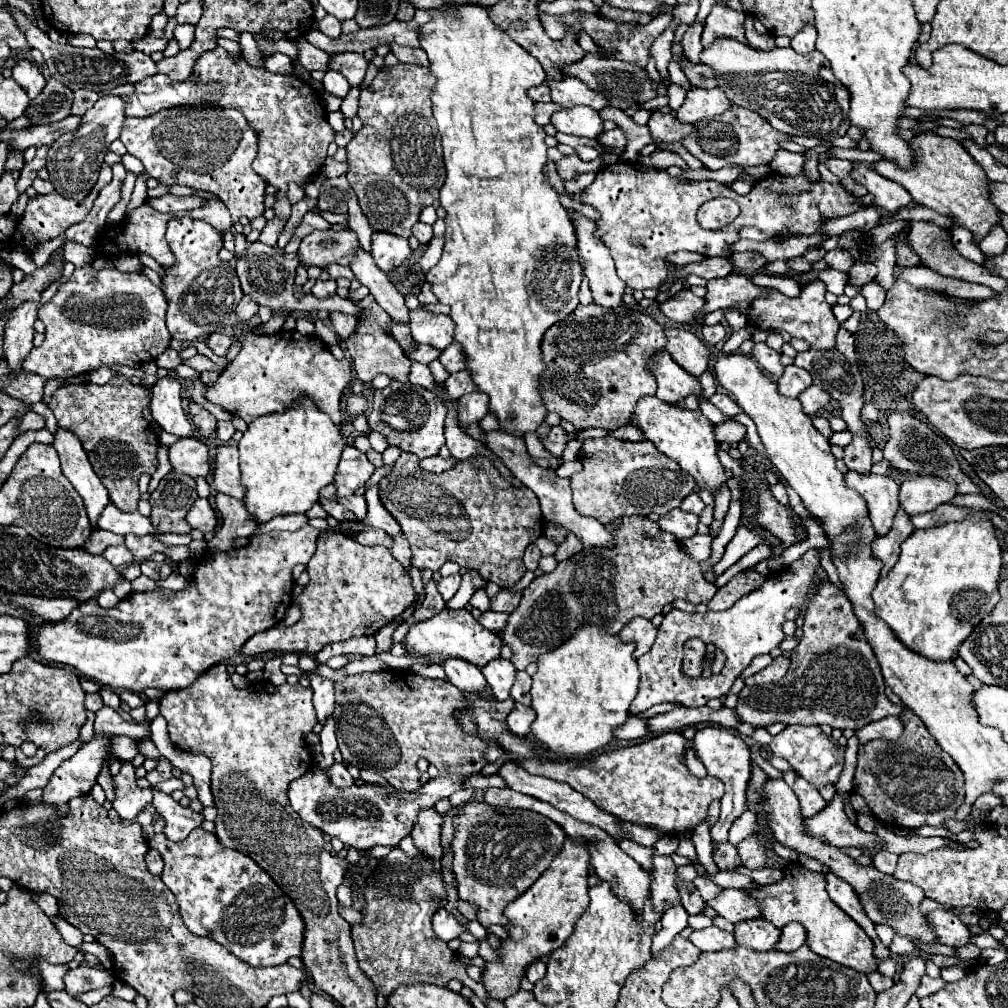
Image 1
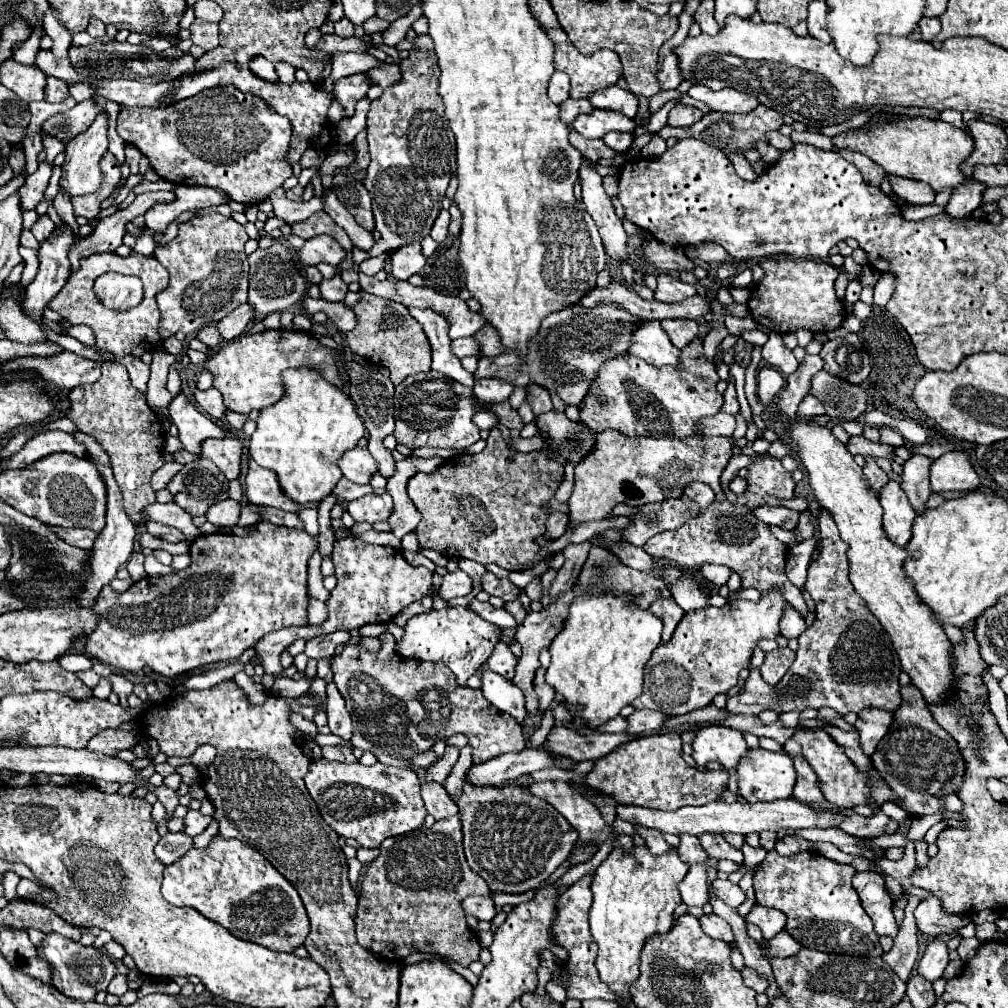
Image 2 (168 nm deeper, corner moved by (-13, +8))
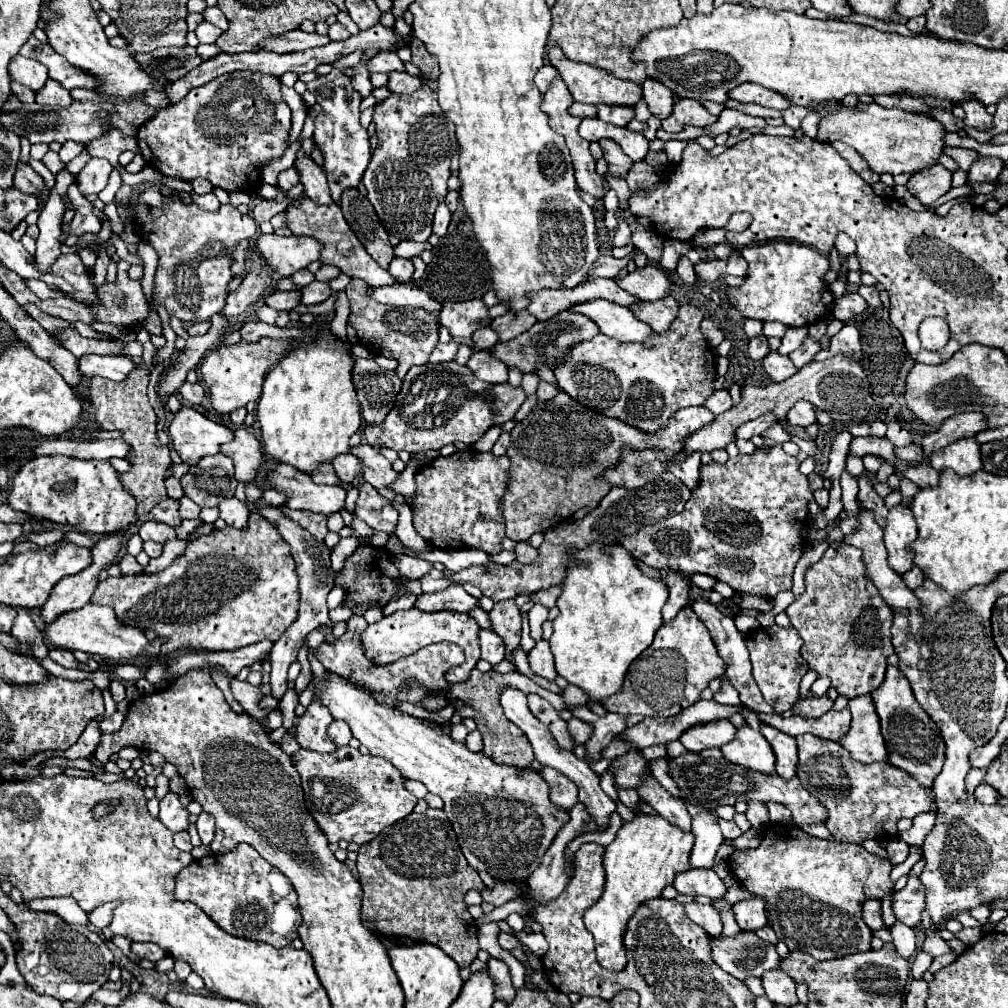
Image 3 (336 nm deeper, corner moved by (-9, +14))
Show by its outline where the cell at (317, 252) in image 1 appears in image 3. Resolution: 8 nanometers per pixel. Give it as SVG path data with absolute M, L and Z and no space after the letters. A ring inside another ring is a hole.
M275 233L259 235L253 247L279 277L291 277L295 271L305 269L319 259L321 251L321 243L311 237L279 237Z

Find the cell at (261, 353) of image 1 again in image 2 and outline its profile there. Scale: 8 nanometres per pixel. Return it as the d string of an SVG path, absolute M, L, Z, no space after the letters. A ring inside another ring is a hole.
M275 329L261 333L247 333L237 341L223 345L217 353L209 357L205 369L213 373L213 387L221 391L225 407L237 413L249 413L253 409L261 411L273 403L277 403L285 395L285 385L281 373L289 367L311 367L323 375L325 381L345 389L343 371L339 367L339 353L321 345L307 331L293 329Z

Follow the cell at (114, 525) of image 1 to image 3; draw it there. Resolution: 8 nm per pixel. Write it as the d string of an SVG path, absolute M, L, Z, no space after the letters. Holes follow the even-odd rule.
M181 497L179 503L181 503L181 517L183 519L199 519L201 507L197 503L193 503L189 497Z

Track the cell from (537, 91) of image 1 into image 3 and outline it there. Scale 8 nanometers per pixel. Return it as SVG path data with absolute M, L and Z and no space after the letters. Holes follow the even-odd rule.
M543 65L539 71L537 71L537 75L535 75L535 85L539 87L539 91L541 93L545 93L547 91L547 87L549 87L549 83L553 81L553 77L557 75L557 69L553 67L553 65Z

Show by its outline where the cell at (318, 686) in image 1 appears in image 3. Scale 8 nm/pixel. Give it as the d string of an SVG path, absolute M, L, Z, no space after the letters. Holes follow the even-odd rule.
M333 721L331 723L331 727L329 727L329 739L337 745L337 747L343 747L343 745L347 745L349 741L351 741L351 729L349 729L349 725L345 725L343 721Z

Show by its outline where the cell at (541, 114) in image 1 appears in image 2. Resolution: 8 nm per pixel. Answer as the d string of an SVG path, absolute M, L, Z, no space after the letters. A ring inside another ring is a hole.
M569 97L565 103L559 105L561 121L567 123L567 125L571 125L577 115L589 113L589 111L593 111L593 107L591 107L591 103L587 99L573 99L573 97Z

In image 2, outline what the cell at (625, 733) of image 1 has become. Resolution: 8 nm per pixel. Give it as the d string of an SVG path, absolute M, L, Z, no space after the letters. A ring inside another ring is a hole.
M617 715L617 717L613 717L609 723L601 725L597 731L601 731L601 733L625 733L627 727L629 727L629 725L627 725L627 719L621 717L621 715Z

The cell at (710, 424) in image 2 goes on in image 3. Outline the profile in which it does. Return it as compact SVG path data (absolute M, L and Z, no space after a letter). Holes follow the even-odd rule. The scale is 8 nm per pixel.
M559 391L553 401L539 403L511 431L511 445L507 449L511 469L507 491L499 501L499 509L505 517L505 535L515 541L527 541L533 533L543 533L567 521L583 507L597 507L611 489L609 481L601 477L603 469L613 469L619 463L623 447L637 451L653 447L663 453L661 461L669 461L681 451L689 433L709 425L713 419L715 415L705 407L685 407L673 413L665 429L651 435L633 429L629 423L599 415Z

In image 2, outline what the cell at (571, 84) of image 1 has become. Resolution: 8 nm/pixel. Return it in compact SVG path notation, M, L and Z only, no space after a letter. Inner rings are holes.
M605 87L605 91L595 91L593 95L589 95L589 103L593 107L599 109L611 109L611 111L619 111L623 115L627 115L629 119L633 119L637 115L639 103L635 99L633 93L623 91L619 87Z

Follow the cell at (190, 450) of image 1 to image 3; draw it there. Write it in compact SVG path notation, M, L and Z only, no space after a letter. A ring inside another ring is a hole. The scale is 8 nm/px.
M237 429L235 439L231 443L221 445L221 453L229 455L235 463L235 479L237 481L253 481L259 469L265 465L265 455L261 443L247 429Z

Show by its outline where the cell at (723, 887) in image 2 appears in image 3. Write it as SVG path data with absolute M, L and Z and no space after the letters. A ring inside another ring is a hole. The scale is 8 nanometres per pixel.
M689 869L685 873L677 873L677 877L673 879L673 887L683 895L705 895L709 899L719 899L727 891L713 869Z

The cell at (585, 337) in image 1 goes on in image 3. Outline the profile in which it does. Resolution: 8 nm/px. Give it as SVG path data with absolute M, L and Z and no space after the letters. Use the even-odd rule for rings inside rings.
M565 311L565 313L557 313L557 317L551 317L547 321L535 323L533 329L521 333L519 337L515 337L509 343L497 343L491 349L491 353L497 359L501 359L505 365L509 365L509 367L515 365L521 373L535 373L541 355L545 355L549 367L553 367L553 361L557 361L557 357L565 357L575 343L585 341L585 339L591 339L597 333L599 333L599 329L597 329L597 325L591 319L587 319L585 315L579 315L579 313Z

